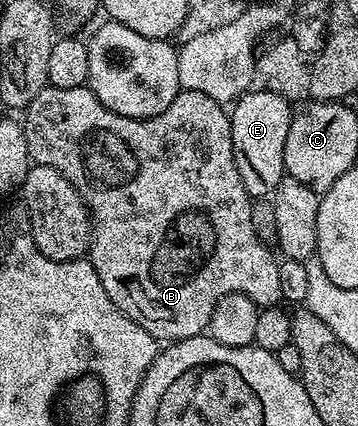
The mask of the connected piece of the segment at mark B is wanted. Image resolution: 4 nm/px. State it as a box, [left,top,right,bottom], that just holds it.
[24,85,282,343]

